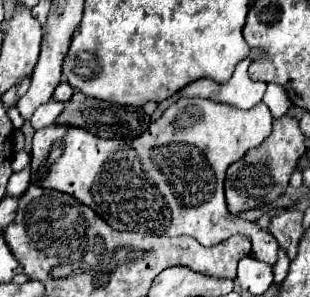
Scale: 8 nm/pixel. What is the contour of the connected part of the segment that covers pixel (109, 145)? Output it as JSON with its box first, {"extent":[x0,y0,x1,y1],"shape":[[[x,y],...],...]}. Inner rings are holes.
{"extent":[31,98,277,264],"shape":[[[179,98],[163,116],[149,124],[147,132],[133,140],[99,138],[85,128],[71,124],[51,124],[33,136],[31,152],[31,182],[41,188],[53,188],[75,196],[85,206],[93,208],[111,228],[131,230],[155,236],[193,236],[203,246],[215,246],[233,234],[243,234],[251,240],[253,256],[267,264],[275,264],[277,240],[269,230],[259,228],[257,222],[231,216],[225,204],[223,180],[225,170],[235,160],[243,158],[247,150],[259,146],[271,134],[271,112],[259,102],[251,110],[231,108],[203,98]]]}

